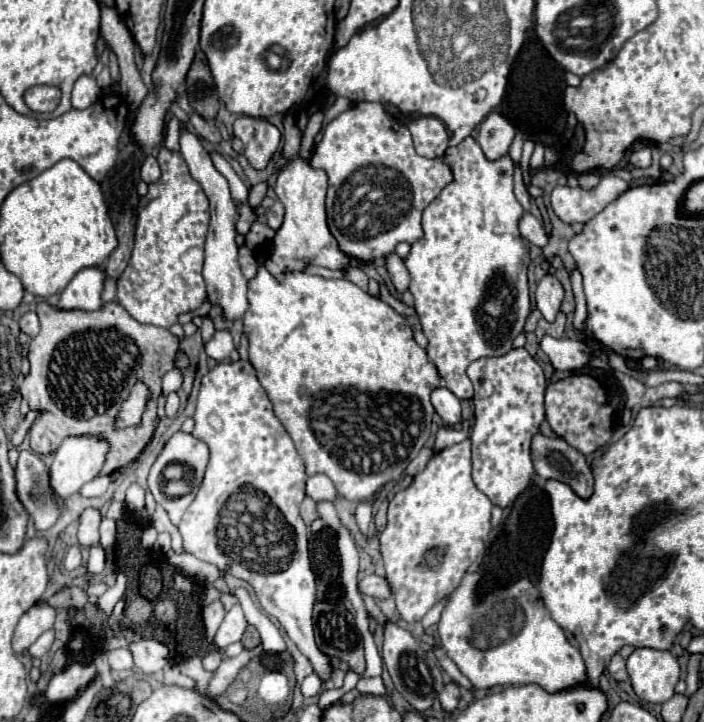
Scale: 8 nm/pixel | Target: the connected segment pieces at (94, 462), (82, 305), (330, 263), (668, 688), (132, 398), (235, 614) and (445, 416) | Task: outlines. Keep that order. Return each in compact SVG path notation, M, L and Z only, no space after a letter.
M82 436L82 438L66 438L62 442L62 446L58 448L58 452L54 454L54 462L50 464L50 486L54 490L54 494L58 496L58 500L66 500L68 496L72 496L74 492L78 492L82 488L82 484L94 480L104 464L104 456L108 452L108 444L90 436Z
M84 268L80 270L72 282L64 288L58 300L58 310L86 310L94 312L102 306L102 286L104 286L104 270L102 268Z
M290 158L278 172L276 180L276 196L284 204L286 214L284 214L284 224L274 236L272 242L272 254L270 260L266 262L266 268L278 278L284 278L284 272L288 270L304 270L306 264L316 264L324 266L330 270L348 270L352 256L344 254L338 248L336 238L330 234L328 222L326 222L326 186L328 186L328 176L324 170L312 168L308 158Z
M636 648L626 660L626 666L628 666L632 688L640 700L662 704L674 696L674 686L680 678L680 666L678 666L678 660L670 652L662 652L654 648Z
M136 382L116 414L116 428L122 430L128 426L138 426L142 422L142 414L150 398L152 398L152 392L148 390L148 386L144 386L144 382Z
M234 604L234 606L230 608L230 612L226 614L224 622L220 624L218 634L216 634L216 640L214 640L214 644L220 648L220 652L222 652L228 644L238 642L238 640L242 638L244 630L246 630L246 626L248 626L248 622L246 622L246 618L244 618L242 606L240 606L240 604Z
M444 384L432 392L432 406L446 424L460 424L460 400Z

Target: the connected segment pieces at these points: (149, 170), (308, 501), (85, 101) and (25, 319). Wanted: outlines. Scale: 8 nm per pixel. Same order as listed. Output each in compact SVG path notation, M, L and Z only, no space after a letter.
M150 154L146 156L146 160L144 160L142 168L140 168L140 174L142 174L142 180L144 180L146 184L156 182L156 180L160 178L160 168L158 168L158 162L156 162L154 156L150 156Z
M304 498L302 506L300 506L300 514L302 514L302 520L310 526L316 518L318 518L318 512L316 512L316 502L312 502L312 498Z
M82 76L76 80L74 92L72 92L72 108L84 110L92 106L98 98L100 98L100 88L96 86L92 76Z
M28 312L28 314L24 314L24 316L18 320L18 326L20 326L20 330L22 330L24 334L28 334L28 336L36 336L38 330L40 330L36 312Z

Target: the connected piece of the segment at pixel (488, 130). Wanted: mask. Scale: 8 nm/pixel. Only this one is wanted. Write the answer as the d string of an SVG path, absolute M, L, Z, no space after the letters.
M492 112L480 124L478 144L488 160L496 160L496 158L502 158L508 154L514 134L516 134L514 126L500 112Z

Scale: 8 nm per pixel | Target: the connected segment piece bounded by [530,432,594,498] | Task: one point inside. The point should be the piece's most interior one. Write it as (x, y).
(552, 457)

